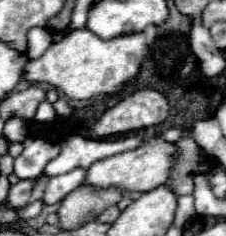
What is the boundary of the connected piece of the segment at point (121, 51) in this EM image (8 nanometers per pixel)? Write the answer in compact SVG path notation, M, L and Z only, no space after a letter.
M87 29L67 33L59 43L53 43L49 51L39 59L29 59L23 67L23 79L27 81L47 81L61 89L69 99L91 99L95 95L111 95L131 83L143 63L145 35L131 33L119 35L109 41L99 39Z

